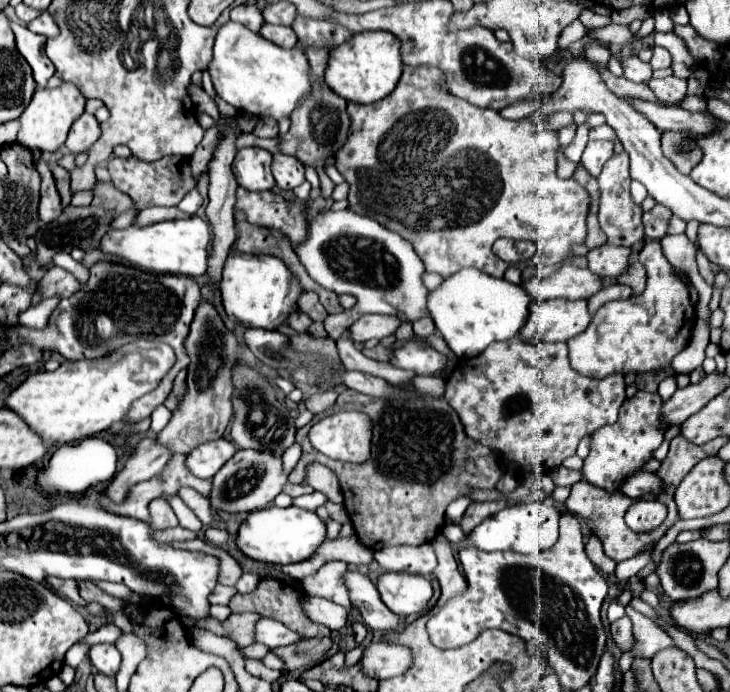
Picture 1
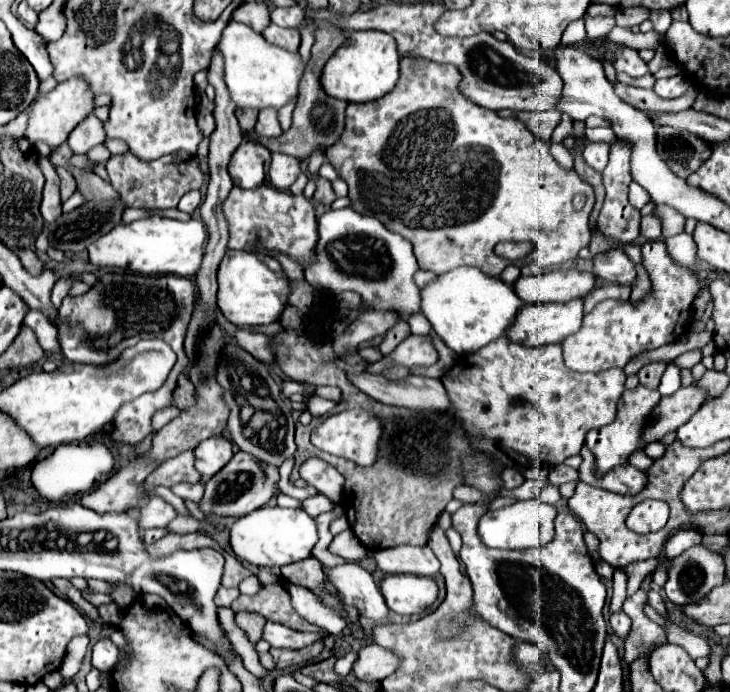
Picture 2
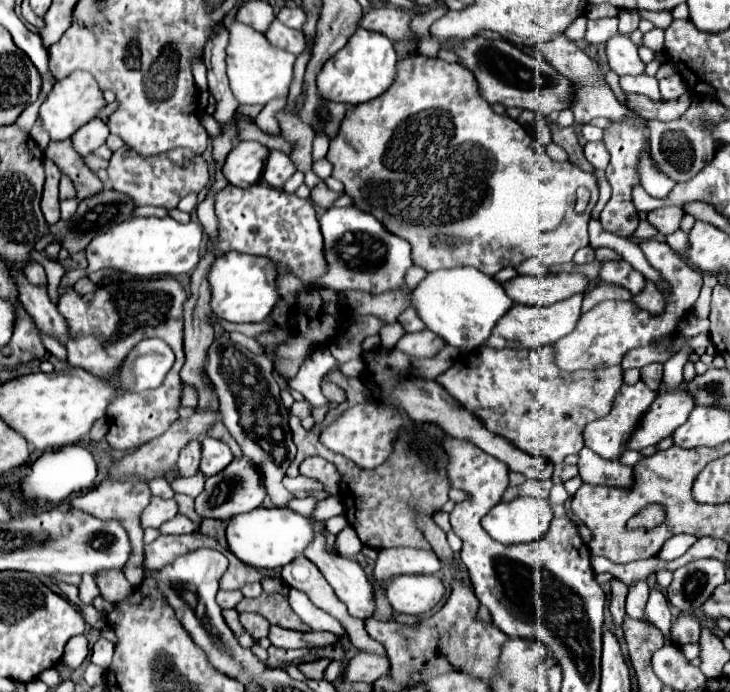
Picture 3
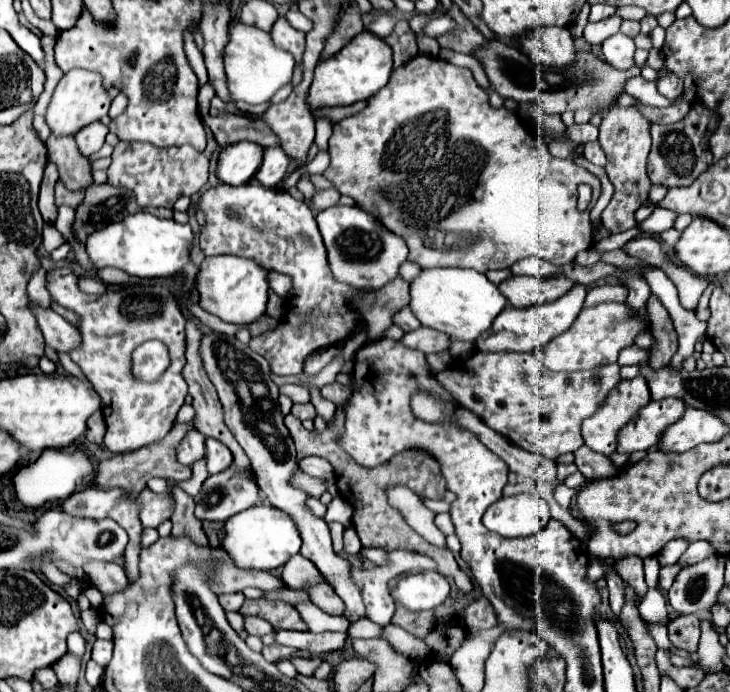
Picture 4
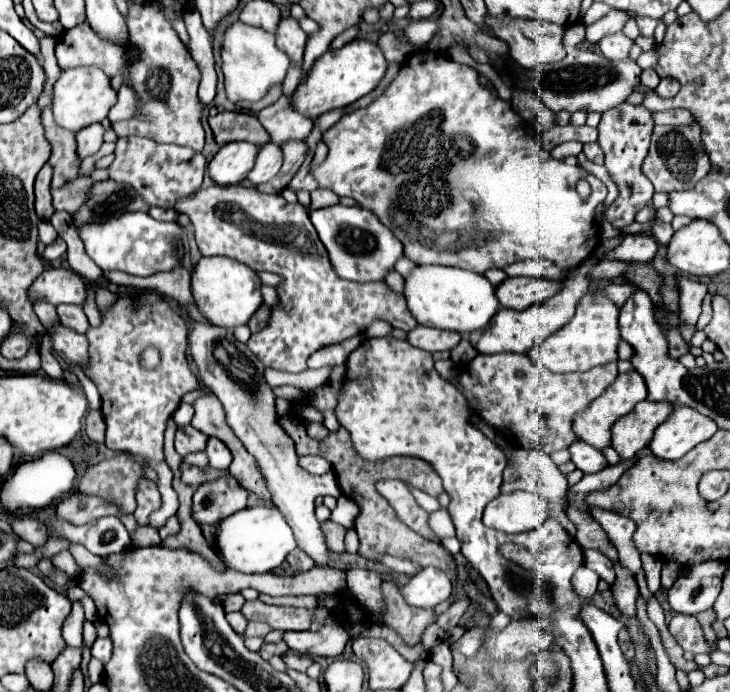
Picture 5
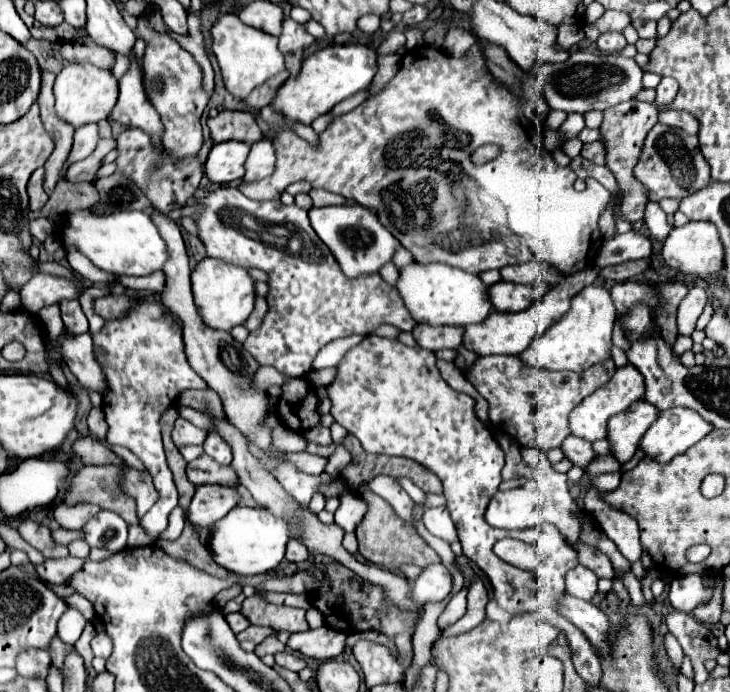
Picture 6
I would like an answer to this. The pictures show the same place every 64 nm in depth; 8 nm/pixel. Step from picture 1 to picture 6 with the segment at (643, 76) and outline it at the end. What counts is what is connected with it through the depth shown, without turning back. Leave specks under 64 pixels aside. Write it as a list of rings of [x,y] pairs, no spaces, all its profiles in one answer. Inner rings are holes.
[[[606,32],[598,38],[598,48],[604,54],[620,54],[626,48],[626,38],[622,36],[622,32]]]

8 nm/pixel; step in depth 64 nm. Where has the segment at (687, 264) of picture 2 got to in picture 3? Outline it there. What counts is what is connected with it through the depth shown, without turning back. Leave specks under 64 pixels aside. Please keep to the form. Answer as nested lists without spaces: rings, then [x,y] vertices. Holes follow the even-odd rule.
[[[678,230],[678,232],[670,234],[670,236],[666,236],[666,242],[668,242],[668,246],[670,246],[678,256],[686,258],[684,252],[688,250],[688,234],[684,234],[682,230]]]

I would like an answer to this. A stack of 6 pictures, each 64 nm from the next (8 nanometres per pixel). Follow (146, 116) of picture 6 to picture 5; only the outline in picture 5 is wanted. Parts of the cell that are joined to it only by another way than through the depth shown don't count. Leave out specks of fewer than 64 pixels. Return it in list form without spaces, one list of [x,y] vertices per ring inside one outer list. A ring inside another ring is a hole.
[[[122,84],[122,88],[118,92],[118,102],[112,106],[108,118],[110,118],[110,122],[116,122],[116,120],[130,118],[134,114],[136,114],[136,96],[128,86]]]

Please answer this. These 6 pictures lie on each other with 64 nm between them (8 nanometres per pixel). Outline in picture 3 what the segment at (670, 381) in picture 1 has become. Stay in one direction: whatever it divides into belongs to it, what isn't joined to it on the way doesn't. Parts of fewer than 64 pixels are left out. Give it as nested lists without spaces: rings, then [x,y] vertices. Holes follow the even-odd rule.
[[[684,348],[680,350],[678,354],[674,354],[666,364],[664,364],[664,376],[662,376],[662,382],[668,390],[676,390],[684,380],[682,380],[682,366],[688,362],[688,356],[690,356],[690,348]]]

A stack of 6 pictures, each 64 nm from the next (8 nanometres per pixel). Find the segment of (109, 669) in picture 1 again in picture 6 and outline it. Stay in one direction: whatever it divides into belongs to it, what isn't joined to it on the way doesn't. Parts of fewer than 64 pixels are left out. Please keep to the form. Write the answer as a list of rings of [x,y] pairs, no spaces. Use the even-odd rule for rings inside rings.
[[[96,634],[96,638],[92,640],[92,650],[94,650],[94,656],[108,658],[112,654],[112,642],[108,634]]]

